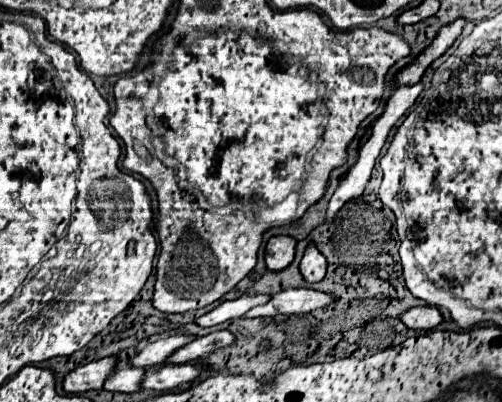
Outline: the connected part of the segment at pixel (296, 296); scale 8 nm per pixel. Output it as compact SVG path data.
M306 287L288 289L288 291L282 291L282 293L276 293L266 305L250 309L250 313L246 313L246 317L274 317L278 313L304 315L304 313L312 313L316 309L328 307L330 303L334 303L332 293L306 289Z

